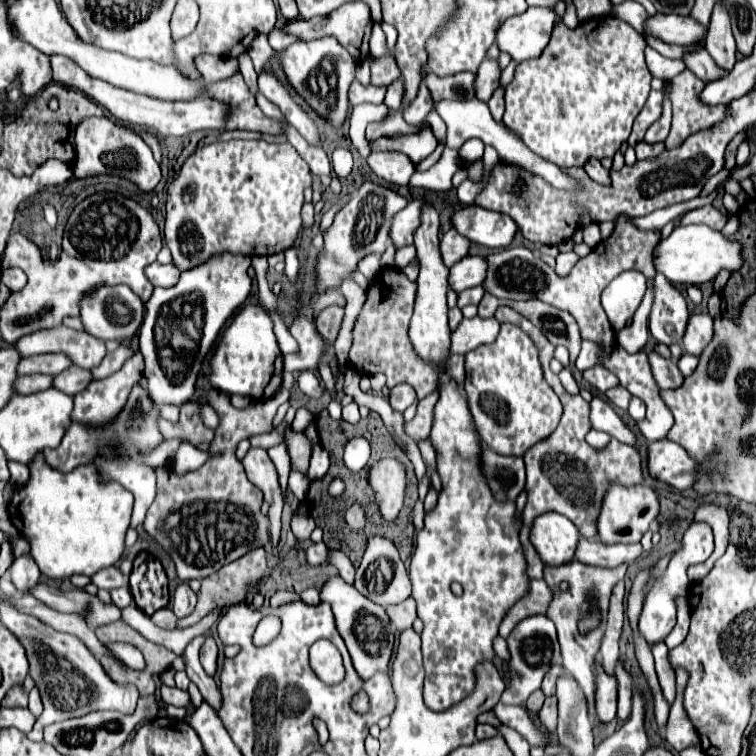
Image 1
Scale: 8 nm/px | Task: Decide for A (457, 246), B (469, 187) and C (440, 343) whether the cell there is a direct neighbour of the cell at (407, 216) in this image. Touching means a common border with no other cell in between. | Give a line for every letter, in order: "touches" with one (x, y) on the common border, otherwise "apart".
A: apart
B: apart
C: touches (418, 223)

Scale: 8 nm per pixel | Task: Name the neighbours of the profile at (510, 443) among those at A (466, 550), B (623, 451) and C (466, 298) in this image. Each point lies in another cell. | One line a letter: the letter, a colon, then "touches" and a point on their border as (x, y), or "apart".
A: touches (471, 417)
B: touches (544, 380)
C: apart

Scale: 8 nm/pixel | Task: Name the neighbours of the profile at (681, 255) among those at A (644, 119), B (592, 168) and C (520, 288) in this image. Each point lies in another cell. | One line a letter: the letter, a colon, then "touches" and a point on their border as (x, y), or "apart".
A: apart
B: apart
C: touches (651, 258)

